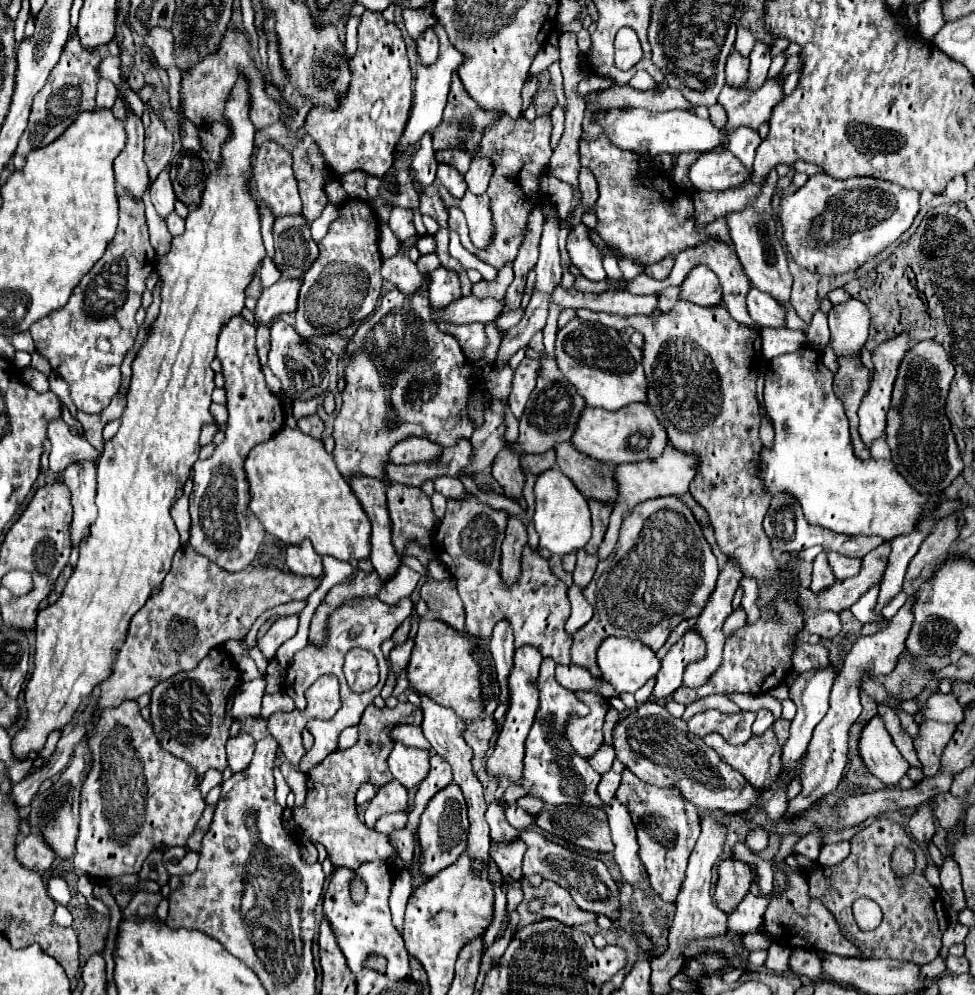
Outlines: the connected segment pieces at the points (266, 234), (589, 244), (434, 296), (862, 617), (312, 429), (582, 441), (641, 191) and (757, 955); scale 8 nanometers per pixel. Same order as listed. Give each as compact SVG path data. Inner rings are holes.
M260 202L260 212L262 212L262 238L264 238L264 246L266 246L268 256L274 262L274 244L272 244L272 222L274 222L274 216L272 216L272 212L266 210L264 202Z
M578 226L568 236L568 254L572 264L582 270L582 276L588 280L604 280L606 272L602 266L604 252L596 248L586 226Z
M436 268L432 274L432 286L430 286L430 304L434 310L444 310L444 306L458 300L460 294L460 280L456 272L446 268Z
M872 586L872 590L864 594L864 598L860 598L856 604L850 606L850 612L860 624L878 624L882 622L882 616L874 610L876 602L878 602L878 586Z
M318 414L300 418L300 420L298 420L298 428L300 428L304 434L312 436L312 438L320 438L322 432L324 432L324 424L322 424L322 420L320 420Z
M634 404L628 406L628 410L618 412L606 412L600 408L584 410L584 418L580 418L580 426L572 436L572 444L576 446L576 450L588 454L590 458L612 464L626 464L658 458L668 444L668 436L656 414L646 404Z
M586 104L582 136L580 136L580 166L588 168L598 182L598 200L594 206L598 224L594 232L608 242L622 258L640 260L642 264L654 264L668 256L678 256L686 248L700 246L710 238L730 244L724 218L706 226L696 226L696 210L690 192L676 186L664 174L648 176L640 170L640 156L630 150L614 146L604 134L602 126L594 122L594 114L600 108Z
M768 948L766 950L758 950L758 952L752 952L750 954L750 960L748 960L748 970L758 970L760 966L764 966L768 958Z

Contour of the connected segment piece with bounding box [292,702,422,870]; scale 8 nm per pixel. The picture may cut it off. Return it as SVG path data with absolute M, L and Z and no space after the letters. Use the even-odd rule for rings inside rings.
M402 702L396 708L390 708L390 720L380 714L362 716L358 724L358 742L348 750L336 750L328 754L324 762L320 762L308 772L308 794L306 794L304 806L300 808L294 806L292 816L298 828L298 836L310 840L312 844L322 844L334 868L348 866L356 870L362 862L392 858L392 846L386 834L368 830L364 822L358 820L354 812L354 794L364 782L370 782L380 788L392 780L392 774L388 770L388 754L394 748L390 730L398 724L420 726L422 724L420 708L408 702Z

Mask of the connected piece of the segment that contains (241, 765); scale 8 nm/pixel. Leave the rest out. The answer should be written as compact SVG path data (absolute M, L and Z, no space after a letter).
M238 734L236 738L230 738L226 744L226 754L228 754L228 766L230 770L242 772L248 768L252 754L254 754L254 738L250 734Z

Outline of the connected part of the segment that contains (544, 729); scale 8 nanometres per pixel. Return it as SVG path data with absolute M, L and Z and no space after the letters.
M550 658L542 660L540 676L538 676L538 688L540 688L540 708L536 712L536 720L532 724L532 730L526 740L526 758L524 758L524 780L522 784L530 790L530 794L536 794L550 806L560 804L584 804L584 806L604 806L600 800L596 786L600 782L600 774L592 770L584 758L580 758L576 752L572 752L570 744L564 738L564 726L570 712L588 714L588 706L584 706L578 698L574 698L572 690L562 688L554 680L554 668L556 664Z

